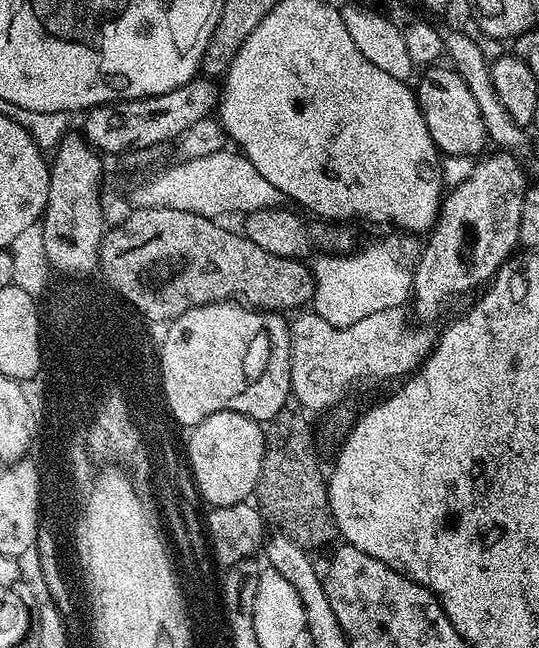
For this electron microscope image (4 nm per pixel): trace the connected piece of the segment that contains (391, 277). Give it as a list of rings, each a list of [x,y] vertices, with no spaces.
[[[398,237],[372,240],[365,248],[359,248],[347,254],[316,254],[311,257],[314,290],[310,308],[332,326],[350,326],[377,310],[407,305],[413,295],[413,269],[404,261],[408,248]]]

